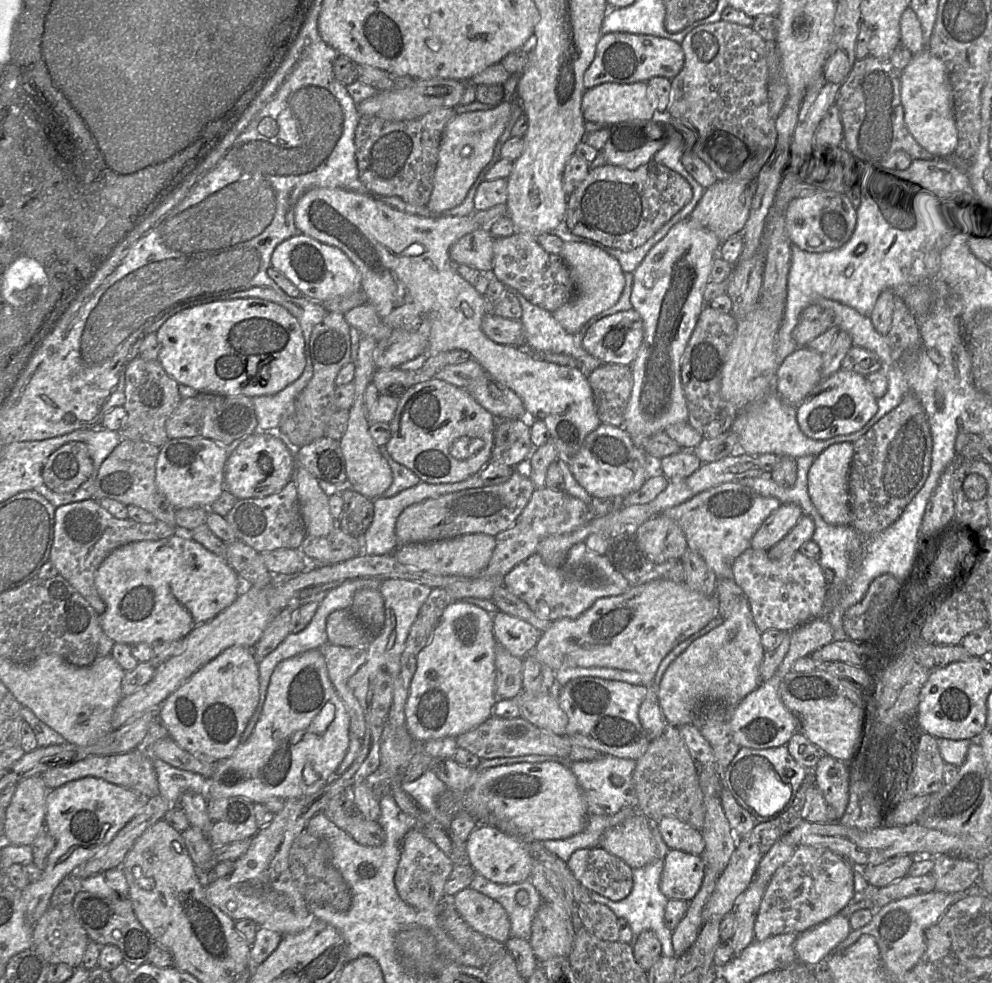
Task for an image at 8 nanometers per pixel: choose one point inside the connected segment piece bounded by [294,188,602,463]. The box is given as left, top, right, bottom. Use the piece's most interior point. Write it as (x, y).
(403, 259)

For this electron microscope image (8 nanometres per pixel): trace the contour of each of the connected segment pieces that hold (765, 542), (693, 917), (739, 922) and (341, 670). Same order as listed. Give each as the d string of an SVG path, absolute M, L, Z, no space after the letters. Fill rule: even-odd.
M782 504L754 534L750 547L769 551L797 525L802 516L803 512L798 505Z
M705 865L702 885L696 896L688 903L686 914L672 931L672 946L675 957L680 957L696 941L703 926L702 912L719 878L711 868Z
M754 879L737 900L733 909L735 916L734 933L731 937L733 957L740 953L754 940L754 923L760 908L767 884Z
M328 642L320 648L329 679L349 715L349 730L358 739L363 738L365 721L362 708L348 686L348 679L365 663L366 648L343 647Z

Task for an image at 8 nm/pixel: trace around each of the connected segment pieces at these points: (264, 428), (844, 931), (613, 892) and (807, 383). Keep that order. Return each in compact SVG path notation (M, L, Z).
M304 350L304 355L305 355L305 368L307 369L304 369L303 373L297 380L295 380L293 383L289 384L283 390L275 394L250 397L255 410L255 415L257 420L256 432L276 433L283 418L287 414L287 411L290 409L296 398L299 396L299 394L303 391L303 389L311 380L313 375L313 364L312 368L307 367L306 350Z
M837 913L822 923L799 933L794 943L798 961L809 966L823 965L825 959L850 931L848 918Z
M600 847L577 850L566 863L574 877L590 892L612 901L623 900L631 892L633 869Z
M798 347L779 366L775 391L787 403L798 407L823 381L822 362L820 353L808 347Z

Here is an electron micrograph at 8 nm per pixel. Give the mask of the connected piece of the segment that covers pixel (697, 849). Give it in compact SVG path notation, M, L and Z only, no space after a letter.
M664 817L657 822L658 830L670 849L701 856L705 843L700 831L673 817Z

